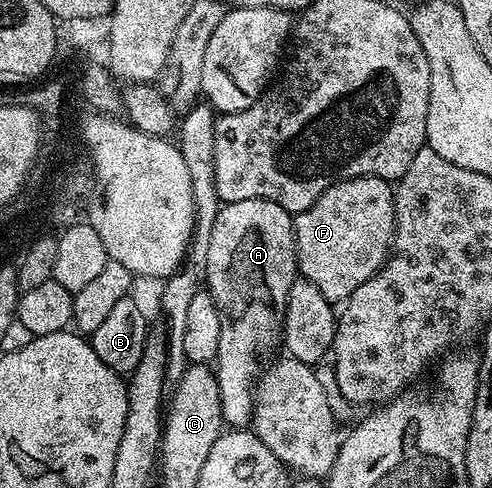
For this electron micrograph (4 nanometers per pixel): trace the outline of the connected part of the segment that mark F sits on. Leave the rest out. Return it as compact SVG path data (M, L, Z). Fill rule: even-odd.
M352 177L346 181L335 183L331 187L327 187L327 191L323 191L323 195L319 195L319 199L315 199L315 203L311 203L311 207L307 207L307 211L296 214L293 217L293 238L297 244L297 267L300 276L304 280L315 283L315 287L319 287L319 291L323 291L323 295L331 303L344 303L355 291L355 287L363 287L363 283L367 283L367 279L371 279L381 266L385 264L392 248L393 248L393 232L395 224L393 219L393 193L394 186L383 180L382 177Z

